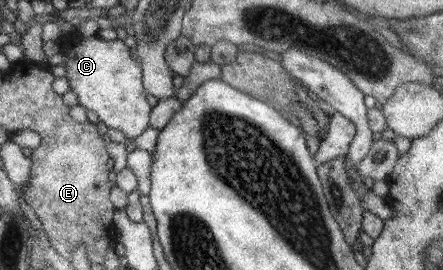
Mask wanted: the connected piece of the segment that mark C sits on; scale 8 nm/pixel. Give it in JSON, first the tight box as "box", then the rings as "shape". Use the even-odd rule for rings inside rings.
{"box":[57,32,151,141],"shape":[[[74,32],[61,34],[57,40],[59,52],[64,54],[68,87],[76,95],[77,105],[92,111],[106,128],[120,131],[127,141],[149,127],[151,107],[144,98],[141,69],[128,51],[102,51],[104,41],[94,37],[80,38]]]}

